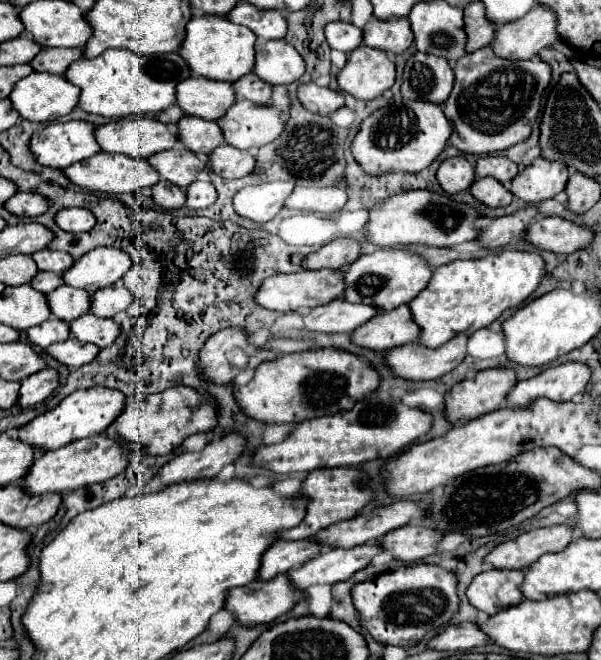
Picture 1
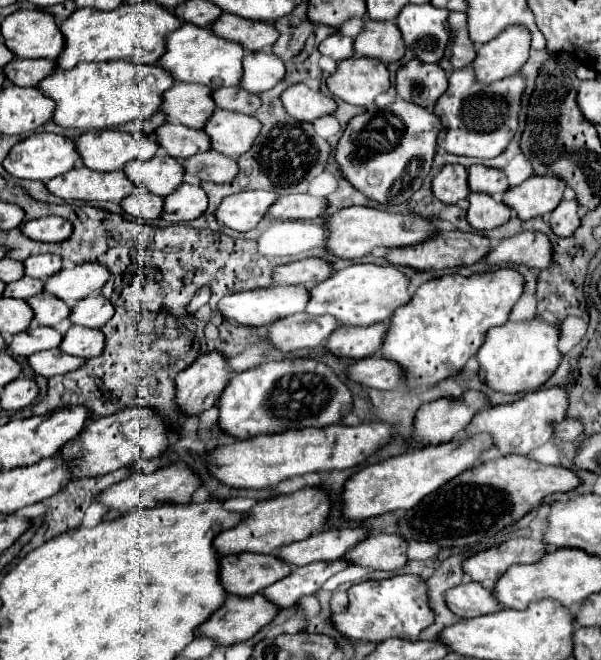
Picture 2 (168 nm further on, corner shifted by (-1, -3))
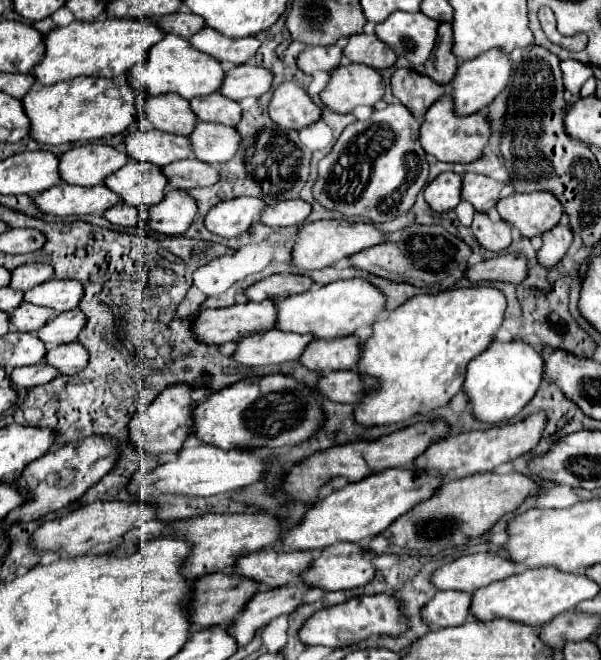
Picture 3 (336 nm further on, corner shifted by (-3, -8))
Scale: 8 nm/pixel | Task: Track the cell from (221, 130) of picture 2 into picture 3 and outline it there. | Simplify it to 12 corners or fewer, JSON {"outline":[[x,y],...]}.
{"outline":[[198,122],[190,134],[198,160],[222,164],[238,152],[236,128]]}

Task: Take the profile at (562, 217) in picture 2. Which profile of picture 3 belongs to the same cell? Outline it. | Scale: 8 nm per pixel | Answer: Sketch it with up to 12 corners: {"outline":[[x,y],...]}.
{"outline":[[570,226],[544,232],[540,264],[552,268],[572,244]]}

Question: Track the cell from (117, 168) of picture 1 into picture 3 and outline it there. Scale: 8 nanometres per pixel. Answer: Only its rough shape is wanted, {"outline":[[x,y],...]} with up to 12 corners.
{"outline":[[62,182],[36,206],[54,216],[104,214],[120,202],[108,186]]}

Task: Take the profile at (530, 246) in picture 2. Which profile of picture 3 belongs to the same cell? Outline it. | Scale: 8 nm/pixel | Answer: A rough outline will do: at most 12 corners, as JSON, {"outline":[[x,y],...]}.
{"outline":[[498,254],[466,270],[470,282],[520,284],[528,276],[522,254]]}

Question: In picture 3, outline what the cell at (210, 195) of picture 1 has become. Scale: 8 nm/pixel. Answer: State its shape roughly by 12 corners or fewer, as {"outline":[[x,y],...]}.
{"outline":[[166,190],[146,224],[182,236],[198,212],[186,190]]}

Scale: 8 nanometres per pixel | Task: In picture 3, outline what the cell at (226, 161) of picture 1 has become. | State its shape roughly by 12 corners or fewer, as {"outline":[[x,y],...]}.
{"outline":[[196,158],[164,166],[168,184],[180,190],[214,186],[218,168]]}

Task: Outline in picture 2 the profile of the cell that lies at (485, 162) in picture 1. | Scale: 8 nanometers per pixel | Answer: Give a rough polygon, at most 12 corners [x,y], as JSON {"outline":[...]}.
{"outline":[[468,167],[474,193],[498,195],[510,185],[504,171]]}

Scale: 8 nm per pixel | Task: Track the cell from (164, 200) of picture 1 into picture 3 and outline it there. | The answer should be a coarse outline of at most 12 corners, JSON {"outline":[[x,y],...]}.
{"outline":[[116,204],[104,218],[116,226],[138,226],[144,208]]}

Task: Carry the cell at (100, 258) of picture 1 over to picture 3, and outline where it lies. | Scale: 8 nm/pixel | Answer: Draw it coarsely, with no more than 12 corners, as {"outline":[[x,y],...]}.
{"outline":[[64,278],[28,290],[24,300],[60,312],[78,308],[82,282]]}

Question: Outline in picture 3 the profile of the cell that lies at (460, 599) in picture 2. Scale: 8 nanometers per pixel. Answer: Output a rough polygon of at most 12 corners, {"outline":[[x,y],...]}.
{"outline":[[438,592],[422,608],[434,628],[470,616],[468,592]]}

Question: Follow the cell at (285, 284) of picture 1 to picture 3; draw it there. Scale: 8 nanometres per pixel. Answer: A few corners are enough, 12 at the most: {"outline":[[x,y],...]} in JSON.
{"outline":[[274,300],[202,310],[194,334],[206,344],[238,342],[276,326]]}

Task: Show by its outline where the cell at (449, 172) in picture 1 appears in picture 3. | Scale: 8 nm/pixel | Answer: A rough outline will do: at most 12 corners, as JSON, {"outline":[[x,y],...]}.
{"outline":[[444,172],[424,190],[434,212],[458,206],[462,176]]}

